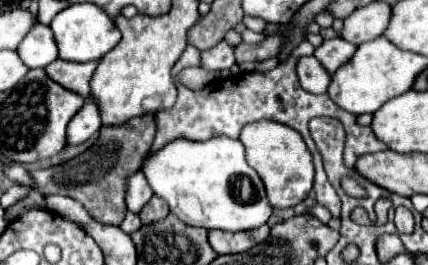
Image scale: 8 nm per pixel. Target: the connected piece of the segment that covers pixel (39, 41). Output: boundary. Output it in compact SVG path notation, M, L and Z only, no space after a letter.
M36 23L28 35L18 45L18 55L26 63L26 67L46 67L54 59L58 59L58 49L54 47L54 37L50 35L50 29L42 23Z

